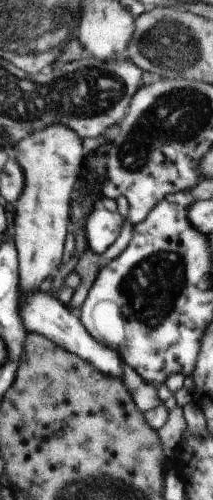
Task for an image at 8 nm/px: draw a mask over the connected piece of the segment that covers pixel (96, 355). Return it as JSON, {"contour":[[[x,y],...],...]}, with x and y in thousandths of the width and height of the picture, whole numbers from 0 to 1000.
{"contour":[[[174,580],[174,584],[155,584],[155,588],[136,592],[127,604],[94,604],[94,622],[108,644],[117,644],[117,652],[141,666],[183,666],[202,672],[221,672],[221,676],[235,676],[277,692],[324,700],[324,704],[343,704],[343,708],[362,708],[408,720],[408,724],[427,724],[437,732],[455,732],[474,744],[531,748],[540,756],[577,756],[592,728],[563,702],[474,688],[474,684],[408,660],[408,652],[390,648],[390,638],[376,630],[362,630],[352,622],[333,620],[315,608],[286,604],[272,592],[258,596],[239,584]]]}

